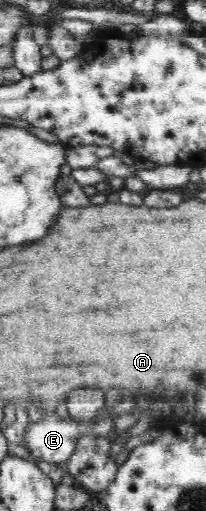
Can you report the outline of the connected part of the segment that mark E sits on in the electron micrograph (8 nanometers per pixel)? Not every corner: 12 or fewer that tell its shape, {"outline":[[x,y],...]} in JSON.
{"outline":[[111,419],[99,423],[31,422],[27,456],[64,465],[81,435],[110,436]]}

